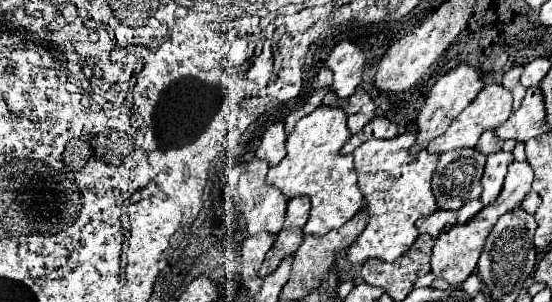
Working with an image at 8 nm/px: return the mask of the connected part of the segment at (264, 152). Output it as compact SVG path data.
M282 121L272 123L272 125L264 131L264 135L262 135L262 143L260 143L258 149L256 149L256 157L258 157L258 159L266 159L272 167L278 165L278 163L286 157L284 141L286 141L284 123L282 123Z

